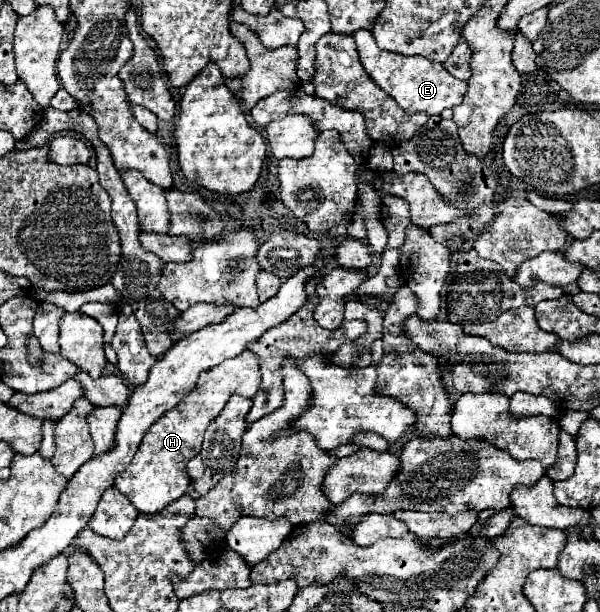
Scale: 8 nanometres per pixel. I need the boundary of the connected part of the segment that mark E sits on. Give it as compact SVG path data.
M360 29L354 33L354 41L358 47L360 63L364 65L370 79L382 87L406 113L426 113L426 115L440 115L444 109L458 105L468 91L468 83L452 77L442 63L418 57L418 55L400 55L384 51L376 45L370 31Z

